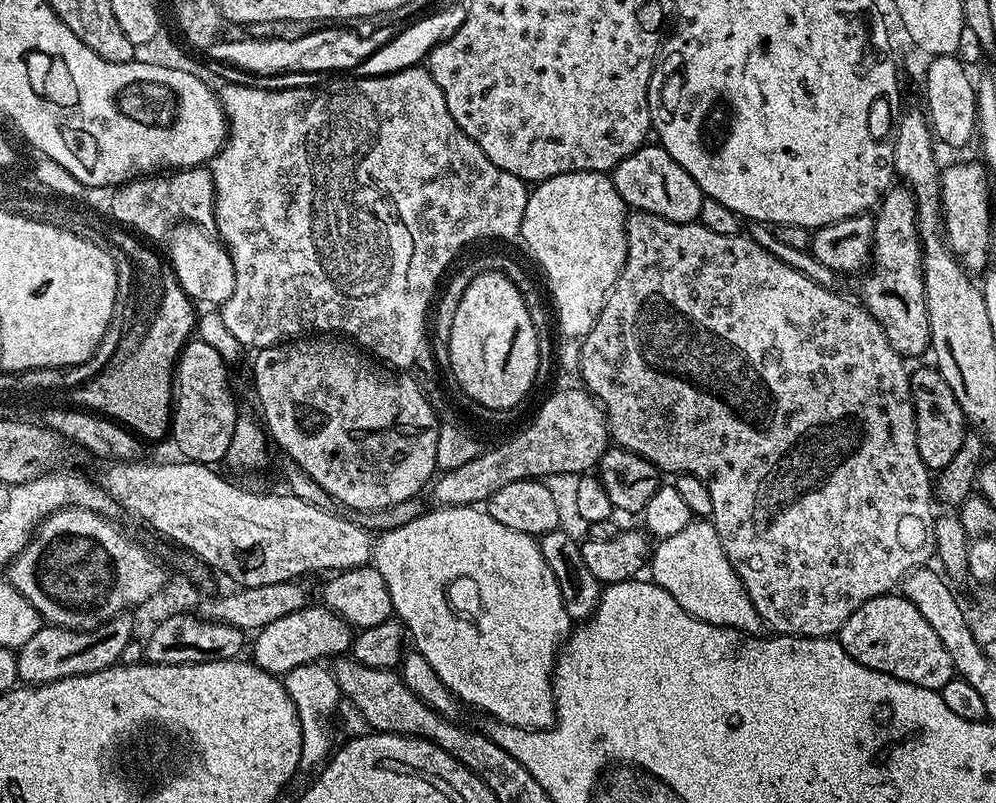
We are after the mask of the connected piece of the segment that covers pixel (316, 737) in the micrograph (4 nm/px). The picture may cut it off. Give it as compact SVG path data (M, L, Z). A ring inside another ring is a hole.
M313 662L306 666L294 666L294 670L290 670L282 678L286 694L290 694L290 702L294 702L294 710L298 714L298 722L302 730L302 754L299 767L301 773L308 771L311 773L319 769L329 759L334 748L332 715L335 714L336 707L342 704L341 681L336 680L335 674L324 667L328 666L320 662Z

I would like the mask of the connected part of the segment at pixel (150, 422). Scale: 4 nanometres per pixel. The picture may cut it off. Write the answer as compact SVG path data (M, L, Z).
M171 272L168 275L168 296L164 296L164 312L160 312L160 320L152 324L148 340L140 344L140 352L136 352L136 356L132 356L124 368L116 368L116 372L107 374L100 372L86 383L67 389L67 403L115 420L145 441L167 437L172 419L176 361L180 359L180 351L193 335L198 319L197 313L192 313L192 308L193 301L182 290L176 273Z

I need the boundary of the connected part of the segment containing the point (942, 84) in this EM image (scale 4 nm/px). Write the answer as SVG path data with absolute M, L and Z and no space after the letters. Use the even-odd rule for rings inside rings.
M934 56L927 61L928 69L924 72L924 100L928 103L926 115L928 122L932 126L933 137L941 145L945 144L948 148L964 148L968 143L973 143L974 135L977 133L976 123L976 84L966 65L955 56Z

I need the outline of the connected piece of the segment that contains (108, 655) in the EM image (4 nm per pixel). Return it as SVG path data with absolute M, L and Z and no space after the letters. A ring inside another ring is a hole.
M121 614L113 620L106 621L93 632L79 632L69 628L41 626L38 634L30 638L16 652L18 674L25 685L49 684L62 678L94 674L103 668L110 668L117 663L119 655L126 644L133 640L131 615Z

